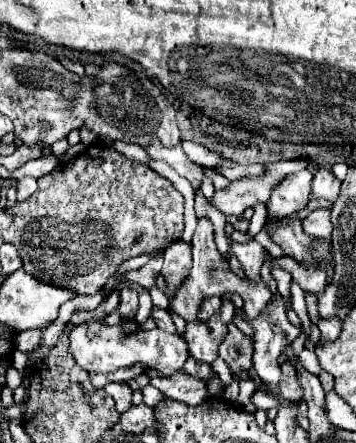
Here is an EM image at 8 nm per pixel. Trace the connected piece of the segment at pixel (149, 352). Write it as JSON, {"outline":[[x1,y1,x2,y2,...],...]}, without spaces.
{"outline":[[87,323,79,325,71,331,71,353,79,367,87,373,113,373,121,367,143,365,147,369,161,371,163,375,173,375,175,371,183,369,187,361,187,345,179,335,169,335,161,329,151,331,137,331,137,333,121,333,121,327,111,327,107,323]]}

